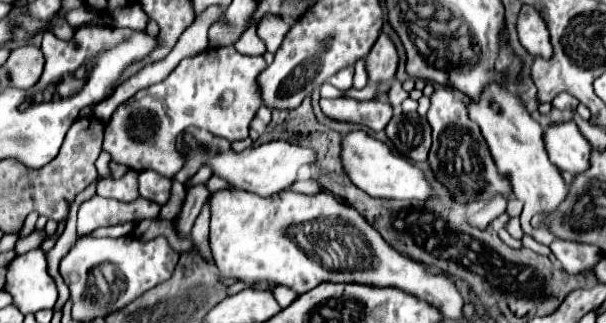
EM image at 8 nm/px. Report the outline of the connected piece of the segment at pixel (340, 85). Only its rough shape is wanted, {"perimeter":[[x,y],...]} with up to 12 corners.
{"perimeter":[[353,65],[331,77],[331,85],[341,91],[353,85]]}

